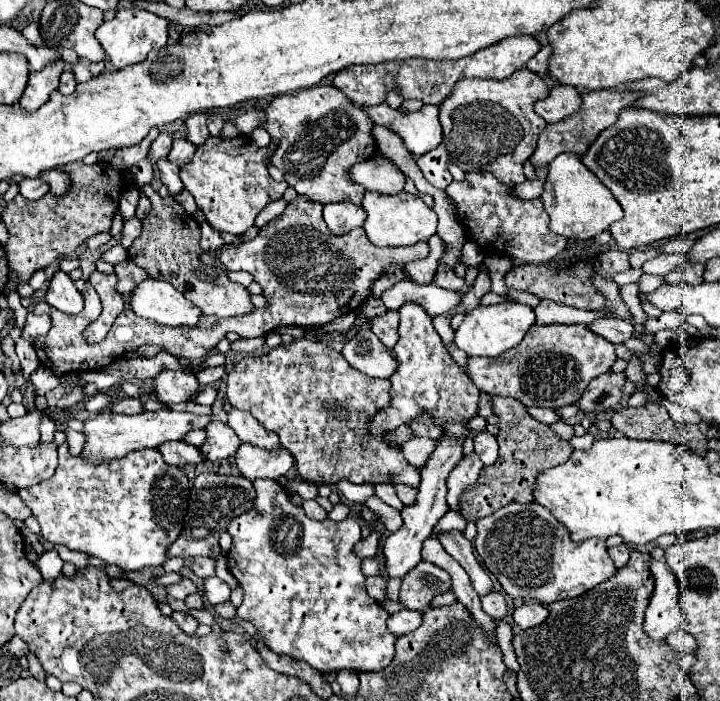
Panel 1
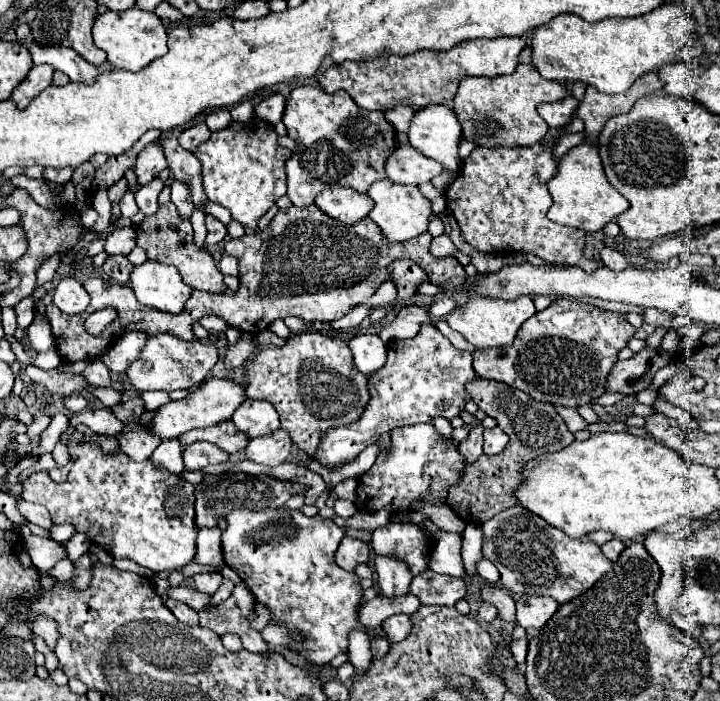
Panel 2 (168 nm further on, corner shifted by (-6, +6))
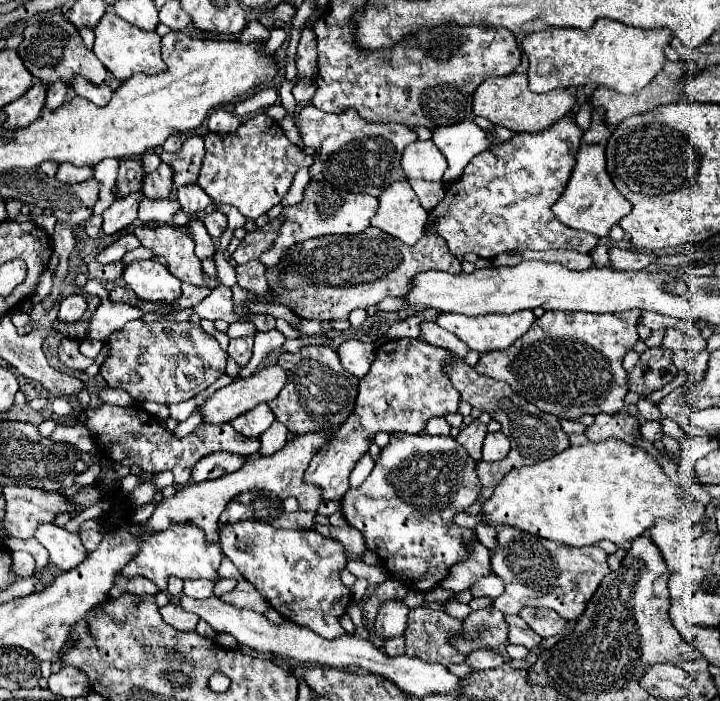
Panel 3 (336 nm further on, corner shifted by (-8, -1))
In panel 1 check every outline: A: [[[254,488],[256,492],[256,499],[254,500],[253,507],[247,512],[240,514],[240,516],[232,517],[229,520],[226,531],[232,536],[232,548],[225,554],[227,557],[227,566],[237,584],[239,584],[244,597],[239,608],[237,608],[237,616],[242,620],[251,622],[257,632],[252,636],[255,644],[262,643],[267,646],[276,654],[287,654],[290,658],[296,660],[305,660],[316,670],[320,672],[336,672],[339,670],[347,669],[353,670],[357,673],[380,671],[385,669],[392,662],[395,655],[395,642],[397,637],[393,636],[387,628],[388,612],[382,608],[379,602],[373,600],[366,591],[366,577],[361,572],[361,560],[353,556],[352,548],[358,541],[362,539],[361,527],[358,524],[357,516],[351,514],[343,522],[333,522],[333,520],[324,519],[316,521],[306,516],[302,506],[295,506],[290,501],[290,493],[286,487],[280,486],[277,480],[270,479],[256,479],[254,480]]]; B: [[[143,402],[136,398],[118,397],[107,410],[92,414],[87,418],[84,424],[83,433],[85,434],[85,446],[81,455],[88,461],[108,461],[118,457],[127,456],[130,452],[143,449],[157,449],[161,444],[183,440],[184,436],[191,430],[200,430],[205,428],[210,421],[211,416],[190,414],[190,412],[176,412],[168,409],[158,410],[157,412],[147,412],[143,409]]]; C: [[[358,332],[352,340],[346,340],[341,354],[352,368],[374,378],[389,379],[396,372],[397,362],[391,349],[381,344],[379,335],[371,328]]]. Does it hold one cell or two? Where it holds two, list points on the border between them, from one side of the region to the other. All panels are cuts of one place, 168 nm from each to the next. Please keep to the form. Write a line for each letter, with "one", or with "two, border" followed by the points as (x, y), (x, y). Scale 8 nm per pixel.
A: one
B: two, border (107, 409), (121, 414), (145, 411)
C: one

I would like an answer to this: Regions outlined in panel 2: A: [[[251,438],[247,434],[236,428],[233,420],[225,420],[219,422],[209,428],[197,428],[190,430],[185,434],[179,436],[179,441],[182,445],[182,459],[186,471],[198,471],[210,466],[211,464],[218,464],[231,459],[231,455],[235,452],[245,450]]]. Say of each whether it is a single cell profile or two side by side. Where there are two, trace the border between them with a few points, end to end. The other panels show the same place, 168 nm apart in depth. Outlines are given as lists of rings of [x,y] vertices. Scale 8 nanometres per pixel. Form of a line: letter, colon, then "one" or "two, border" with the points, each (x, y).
A: two, border (183, 449), (192, 441), (204, 440), (214, 443), (230, 455)

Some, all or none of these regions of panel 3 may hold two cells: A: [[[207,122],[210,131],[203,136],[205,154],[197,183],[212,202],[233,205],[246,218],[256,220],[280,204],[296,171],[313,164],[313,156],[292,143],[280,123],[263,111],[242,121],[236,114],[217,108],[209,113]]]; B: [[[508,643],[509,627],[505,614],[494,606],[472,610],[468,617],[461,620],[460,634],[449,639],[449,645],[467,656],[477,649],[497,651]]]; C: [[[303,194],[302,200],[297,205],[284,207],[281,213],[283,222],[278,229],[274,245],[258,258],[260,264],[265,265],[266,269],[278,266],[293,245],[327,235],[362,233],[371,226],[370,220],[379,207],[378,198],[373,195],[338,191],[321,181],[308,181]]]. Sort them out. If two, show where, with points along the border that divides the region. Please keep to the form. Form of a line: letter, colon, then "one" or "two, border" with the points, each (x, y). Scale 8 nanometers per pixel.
A: two, border (243, 122), (230, 132), (210, 131)
B: one
C: one

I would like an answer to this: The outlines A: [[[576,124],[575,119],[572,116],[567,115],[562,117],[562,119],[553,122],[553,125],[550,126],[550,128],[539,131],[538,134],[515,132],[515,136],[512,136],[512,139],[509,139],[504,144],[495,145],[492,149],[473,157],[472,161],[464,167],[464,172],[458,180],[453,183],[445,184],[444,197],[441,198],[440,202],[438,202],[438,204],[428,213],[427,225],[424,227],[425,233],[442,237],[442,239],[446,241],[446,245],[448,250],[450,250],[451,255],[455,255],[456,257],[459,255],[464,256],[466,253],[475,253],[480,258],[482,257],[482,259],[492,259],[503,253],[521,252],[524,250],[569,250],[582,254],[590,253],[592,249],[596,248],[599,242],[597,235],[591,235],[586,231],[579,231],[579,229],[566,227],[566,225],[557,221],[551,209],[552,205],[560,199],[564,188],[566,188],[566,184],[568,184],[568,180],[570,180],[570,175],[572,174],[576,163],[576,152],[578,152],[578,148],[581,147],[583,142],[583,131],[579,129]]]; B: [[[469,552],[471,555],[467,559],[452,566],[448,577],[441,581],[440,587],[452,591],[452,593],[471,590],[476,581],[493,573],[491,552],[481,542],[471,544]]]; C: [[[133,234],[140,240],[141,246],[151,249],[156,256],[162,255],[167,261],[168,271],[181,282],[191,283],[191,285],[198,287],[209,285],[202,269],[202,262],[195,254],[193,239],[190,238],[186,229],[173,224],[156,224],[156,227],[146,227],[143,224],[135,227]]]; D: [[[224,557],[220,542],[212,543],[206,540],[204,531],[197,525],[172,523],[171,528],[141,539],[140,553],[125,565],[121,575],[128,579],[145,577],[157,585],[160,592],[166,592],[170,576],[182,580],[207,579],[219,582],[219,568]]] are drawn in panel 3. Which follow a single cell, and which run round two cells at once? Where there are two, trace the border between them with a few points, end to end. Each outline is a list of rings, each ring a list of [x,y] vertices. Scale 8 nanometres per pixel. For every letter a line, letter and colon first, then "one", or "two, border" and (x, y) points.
A: one
B: one
C: one
D: one

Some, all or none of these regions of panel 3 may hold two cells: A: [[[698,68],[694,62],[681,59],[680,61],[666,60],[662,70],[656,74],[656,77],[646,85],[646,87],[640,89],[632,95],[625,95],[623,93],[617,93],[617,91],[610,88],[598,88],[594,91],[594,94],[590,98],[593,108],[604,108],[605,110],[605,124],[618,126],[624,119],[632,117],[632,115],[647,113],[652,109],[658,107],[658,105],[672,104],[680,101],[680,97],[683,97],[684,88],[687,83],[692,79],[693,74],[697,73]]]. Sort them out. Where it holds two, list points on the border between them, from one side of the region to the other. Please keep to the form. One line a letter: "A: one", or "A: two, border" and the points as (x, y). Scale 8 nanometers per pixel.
A: one

